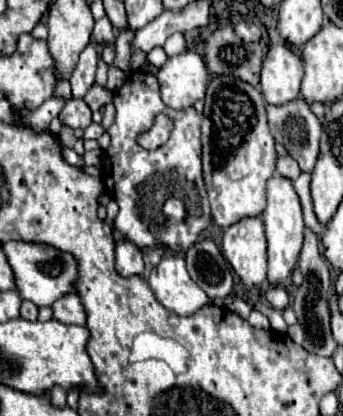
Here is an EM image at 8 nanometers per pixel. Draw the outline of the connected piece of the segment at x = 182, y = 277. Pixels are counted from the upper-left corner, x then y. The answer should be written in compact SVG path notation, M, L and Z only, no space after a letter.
M164 254L152 268L146 282L156 300L180 316L190 316L210 302L208 296L192 282L184 258L178 254Z

